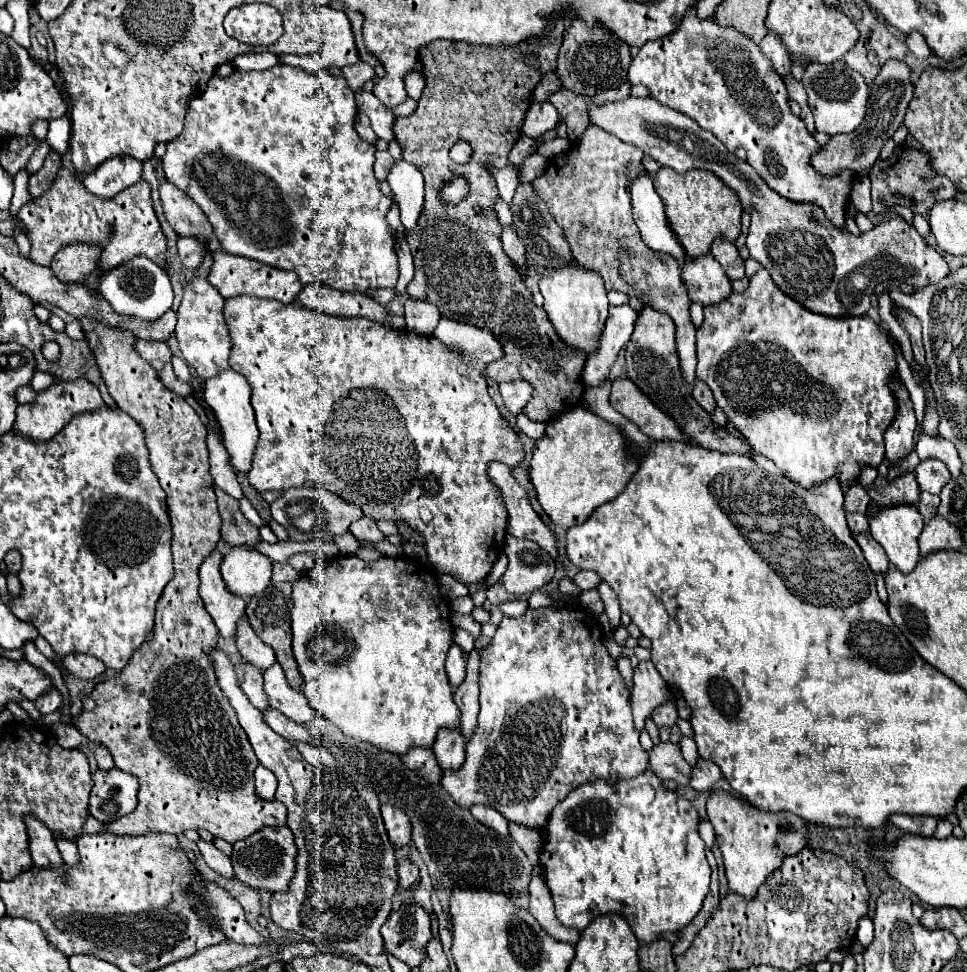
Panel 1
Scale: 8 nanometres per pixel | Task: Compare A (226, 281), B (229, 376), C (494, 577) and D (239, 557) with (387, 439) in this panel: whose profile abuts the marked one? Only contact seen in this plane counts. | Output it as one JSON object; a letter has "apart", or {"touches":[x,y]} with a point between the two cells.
{"A":{"touches":[263,298]},"B":{"touches":[253,412]},"C":{"touches":[493,564]},"D":"apart"}

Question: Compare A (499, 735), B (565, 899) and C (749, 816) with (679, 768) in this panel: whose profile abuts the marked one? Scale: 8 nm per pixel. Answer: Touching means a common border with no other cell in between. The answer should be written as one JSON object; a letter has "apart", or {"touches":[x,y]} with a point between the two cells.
{"A":{"touches":[648,760]},"B":{"touches":[656,774]},"C":"apart"}

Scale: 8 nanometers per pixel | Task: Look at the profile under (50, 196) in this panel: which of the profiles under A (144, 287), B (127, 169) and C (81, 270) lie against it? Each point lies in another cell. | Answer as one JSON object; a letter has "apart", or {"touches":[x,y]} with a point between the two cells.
{"A":{"touches":[130,258]},"B":{"touches":[103,197]},"C":{"touches":[76,242]}}

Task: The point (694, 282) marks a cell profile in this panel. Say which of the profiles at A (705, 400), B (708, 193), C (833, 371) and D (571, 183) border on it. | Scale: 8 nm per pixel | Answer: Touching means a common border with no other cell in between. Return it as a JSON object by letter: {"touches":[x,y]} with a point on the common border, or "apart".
{"A":"apart","B":{"touches":[699,255]},"C":{"touches":[720,302]},"D":{"touches":[685,285]}}

